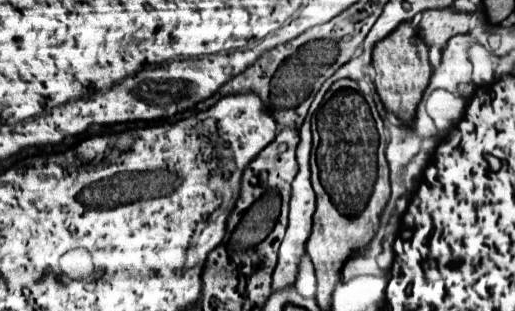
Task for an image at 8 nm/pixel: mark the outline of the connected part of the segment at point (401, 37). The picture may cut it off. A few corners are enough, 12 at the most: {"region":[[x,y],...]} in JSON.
{"region":[[411,22],[375,44],[375,86],[409,122],[431,78]]}

